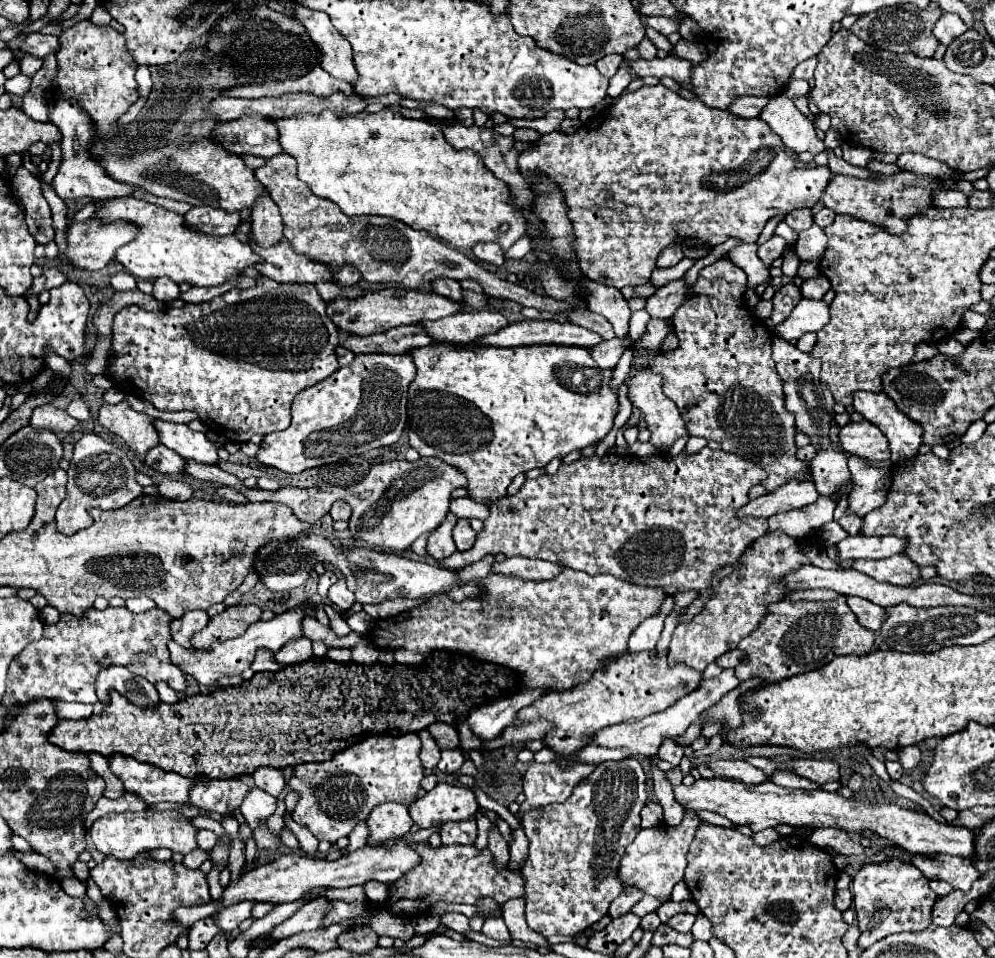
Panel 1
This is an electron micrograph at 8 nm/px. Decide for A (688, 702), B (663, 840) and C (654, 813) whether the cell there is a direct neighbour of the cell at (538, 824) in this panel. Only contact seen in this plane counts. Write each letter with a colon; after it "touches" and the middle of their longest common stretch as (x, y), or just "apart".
A: touches (630, 756)
B: touches (622, 858)
C: touches (640, 815)

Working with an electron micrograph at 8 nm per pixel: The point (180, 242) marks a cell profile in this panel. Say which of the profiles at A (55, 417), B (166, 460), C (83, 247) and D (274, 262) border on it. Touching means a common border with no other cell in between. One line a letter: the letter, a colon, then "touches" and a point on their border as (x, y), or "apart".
A: apart
B: apart
C: touches (117, 220)
D: touches (257, 253)

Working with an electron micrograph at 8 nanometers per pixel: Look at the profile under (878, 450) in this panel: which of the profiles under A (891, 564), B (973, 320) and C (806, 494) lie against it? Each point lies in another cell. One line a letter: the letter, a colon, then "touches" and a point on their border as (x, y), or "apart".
A: apart
B: apart
C: apart

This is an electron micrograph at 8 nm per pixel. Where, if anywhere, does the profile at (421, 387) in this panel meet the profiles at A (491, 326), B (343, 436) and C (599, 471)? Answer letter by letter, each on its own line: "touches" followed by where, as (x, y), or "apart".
A: touches (451, 343)
B: touches (410, 383)
C: touches (497, 500)

